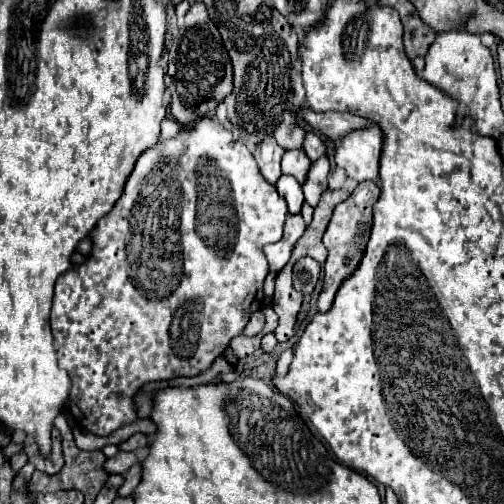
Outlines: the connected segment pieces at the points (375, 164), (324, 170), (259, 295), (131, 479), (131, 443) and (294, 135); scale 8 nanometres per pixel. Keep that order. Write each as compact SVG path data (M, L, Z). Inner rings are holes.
M378 126L350 132L342 138L342 144L336 148L336 164L344 168L348 178L356 182L378 182L382 146L384 136Z
M326 156L312 162L306 186L302 186L304 188L304 198L312 208L318 206L320 196L328 190L328 174L330 174L330 162L328 162Z
M210 116L200 118L194 126L190 126L190 130L180 130L180 134L176 138L172 138L168 142L160 142L158 146L152 146L136 160L136 166L124 184L124 192L122 192L120 200L92 230L92 240L94 240L92 258L86 264L74 266L66 274L62 274L54 288L50 326L52 326L56 350L58 350L58 364L60 364L60 368L68 370L68 374L72 378L72 394L70 394L68 406L70 406L72 416L76 418L76 422L82 428L86 428L88 432L92 432L96 436L108 436L114 430L118 430L126 424L132 424L136 420L134 396L146 382L172 380L174 376L198 376L200 372L204 372L212 366L214 358L220 356L228 348L230 340L236 338L238 334L242 334L244 326L250 320L250 312L254 312L254 308L260 308L260 304L264 300L262 286L264 286L264 280L268 274L268 260L266 260L262 248L266 244L272 244L282 238L282 228L284 228L286 216L288 216L288 210L286 210L284 198L278 194L276 186L270 186L262 178L252 152L240 140L236 140L232 132L222 128L216 118L210 118ZM212 188L256 188L256 190L250 190L250 192L222 190L222 196L214 196L214 202L212 202ZM244 194L248 194L250 200L238 198Z
M140 462L134 464L134 466L124 474L124 478L126 478L126 482L124 482L122 488L120 488L120 496L130 496L132 490L140 484L140 478L142 478L142 464L140 464Z
M138 432L138 434L132 434L126 442L120 444L120 450L136 450L140 446L148 446L148 436Z
M282 122L278 126L278 130L274 132L276 142L284 150L300 150L304 144L304 136L306 136L306 132L298 124L286 124L286 122Z

